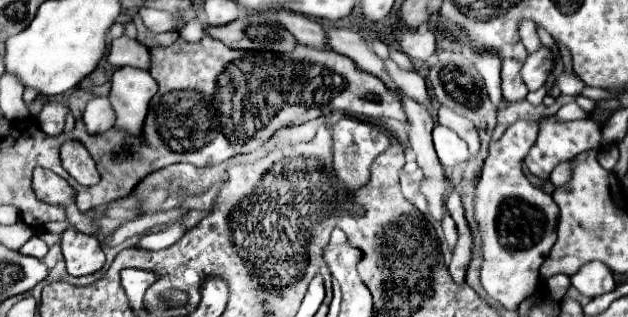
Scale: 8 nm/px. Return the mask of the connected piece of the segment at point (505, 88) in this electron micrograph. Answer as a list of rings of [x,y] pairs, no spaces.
[[[502,58],[502,92],[506,102],[520,102],[528,94],[524,80],[520,80],[520,68],[522,60]]]

